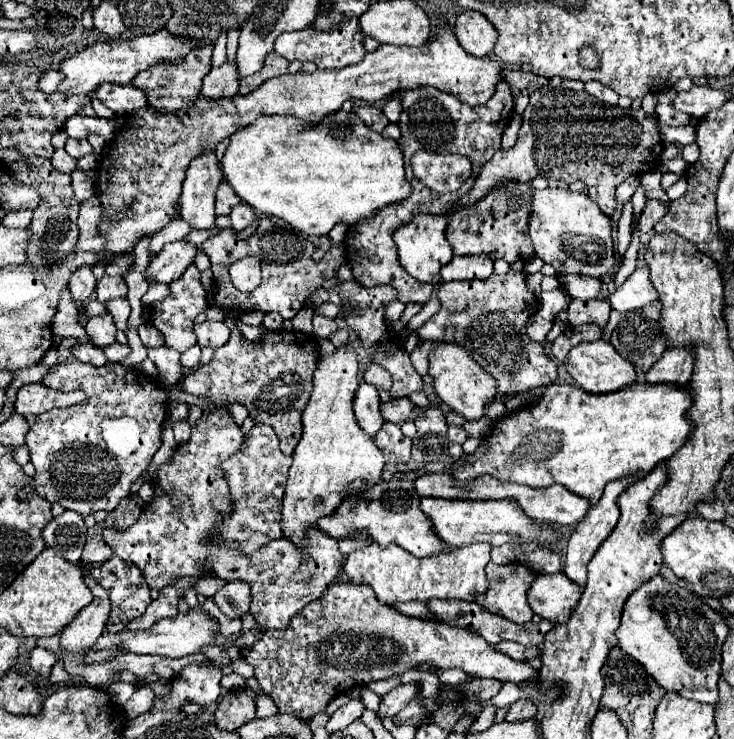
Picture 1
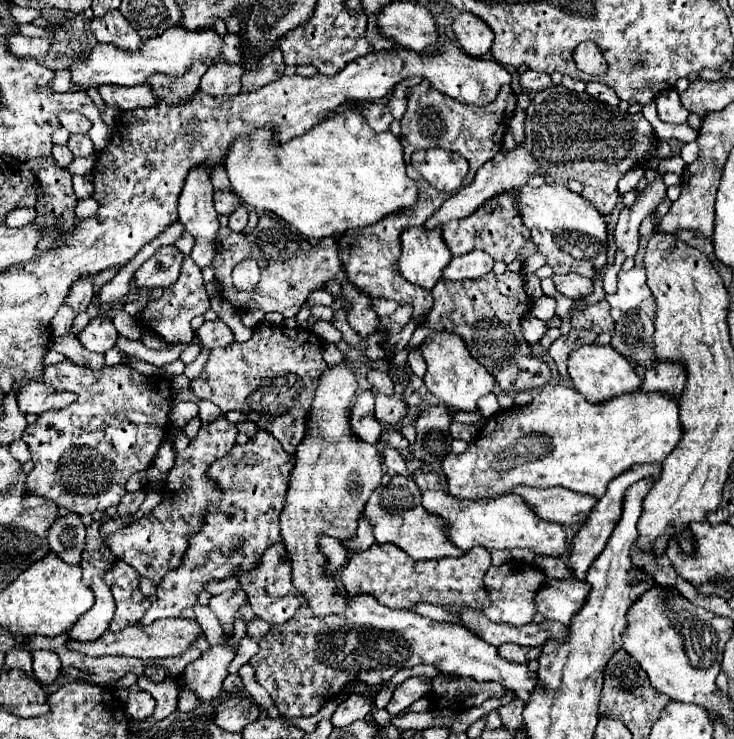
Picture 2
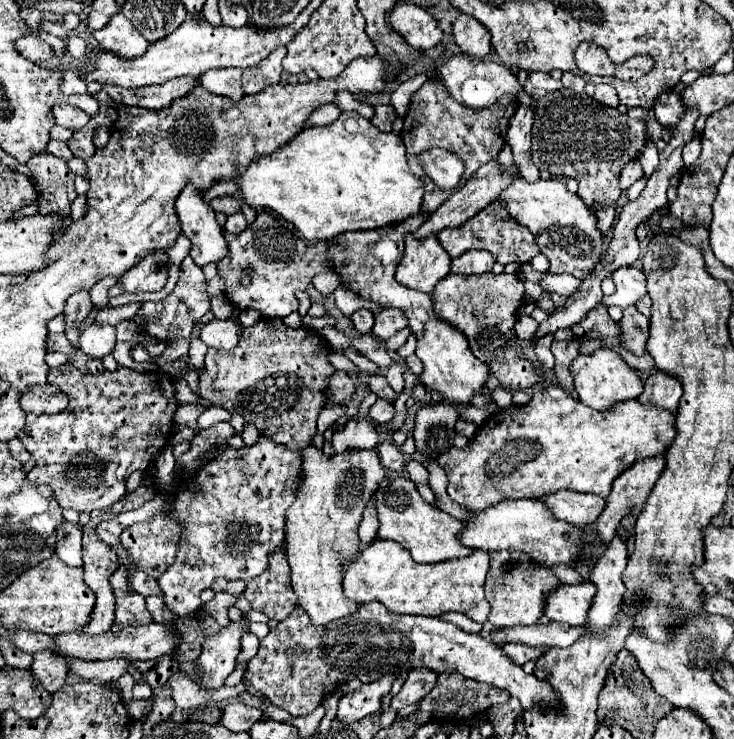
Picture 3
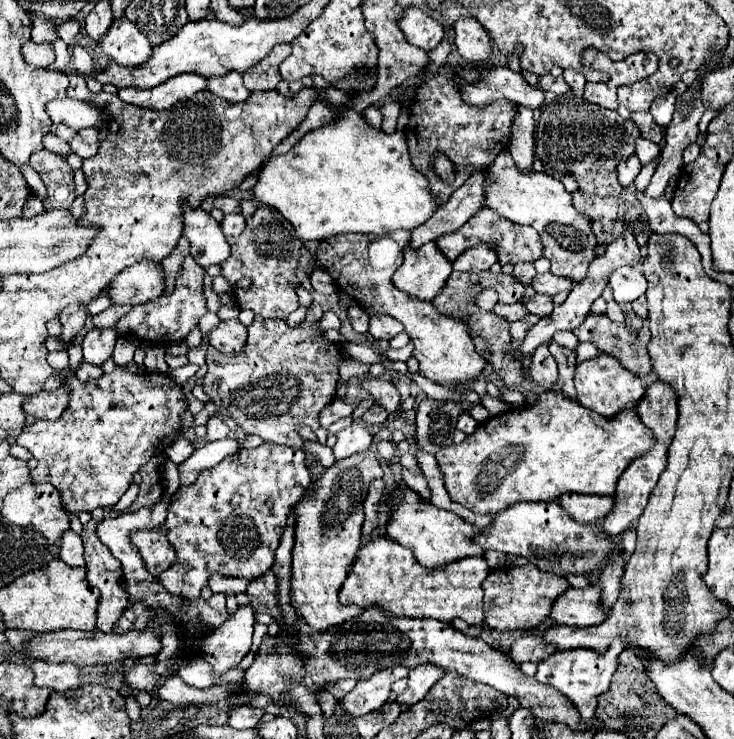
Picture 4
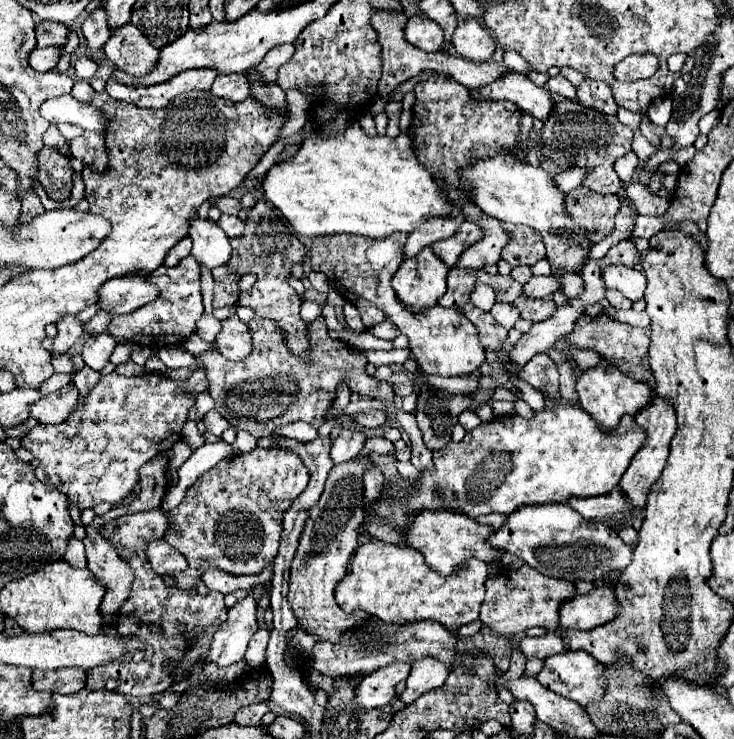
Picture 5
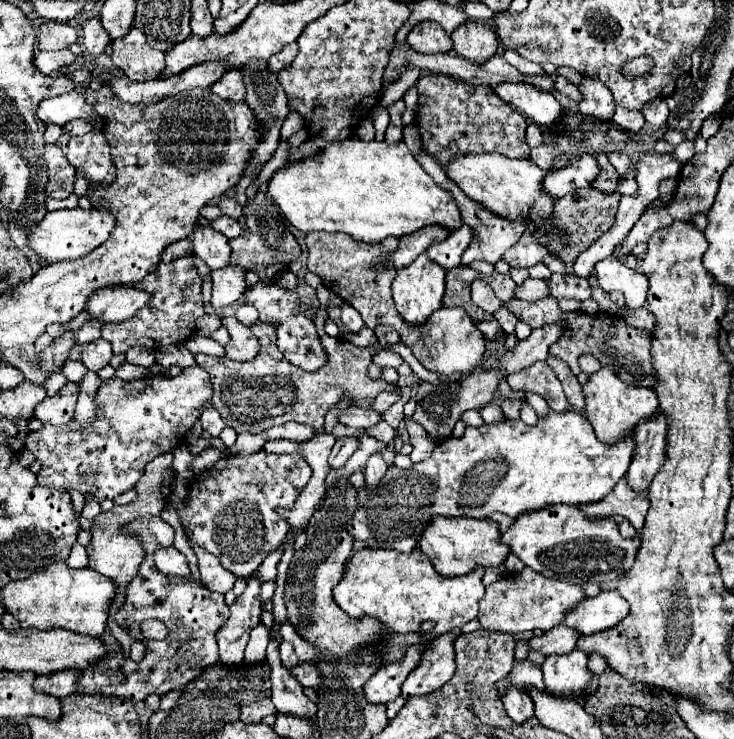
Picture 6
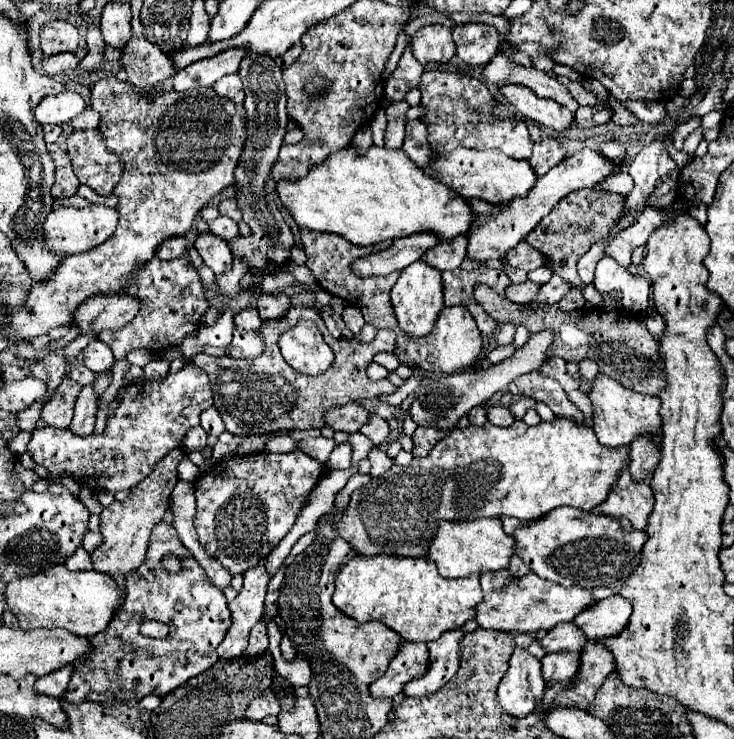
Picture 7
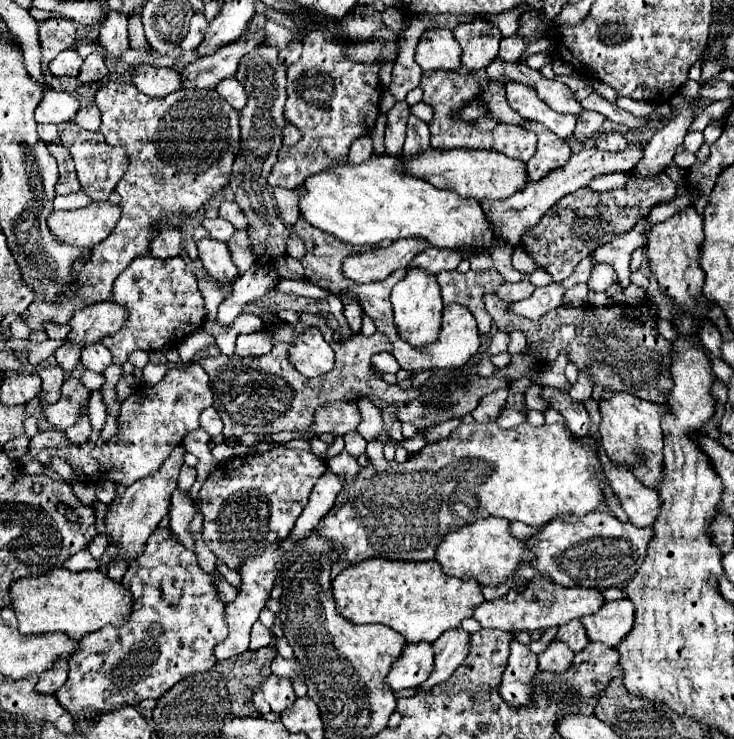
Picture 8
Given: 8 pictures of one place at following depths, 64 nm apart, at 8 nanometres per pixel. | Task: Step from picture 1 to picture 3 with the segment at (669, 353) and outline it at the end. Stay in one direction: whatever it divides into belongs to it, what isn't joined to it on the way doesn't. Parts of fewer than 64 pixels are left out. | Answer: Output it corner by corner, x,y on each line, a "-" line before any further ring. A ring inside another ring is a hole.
652,370
638,402
646,404
646,406
658,406
662,410
676,414
680,396
682,396
682,384
676,378
664,374
664,372

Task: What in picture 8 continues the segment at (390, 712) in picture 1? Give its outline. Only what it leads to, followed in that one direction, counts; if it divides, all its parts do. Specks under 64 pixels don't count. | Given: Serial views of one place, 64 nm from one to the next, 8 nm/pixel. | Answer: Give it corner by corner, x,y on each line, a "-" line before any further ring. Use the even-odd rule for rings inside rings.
454,628
454,630
444,632
436,642
432,642
434,652
436,652
436,666
434,666
434,672
430,674
430,678
418,686
420,692
448,680
448,676
468,656
468,640
470,640
468,632
464,632
462,628

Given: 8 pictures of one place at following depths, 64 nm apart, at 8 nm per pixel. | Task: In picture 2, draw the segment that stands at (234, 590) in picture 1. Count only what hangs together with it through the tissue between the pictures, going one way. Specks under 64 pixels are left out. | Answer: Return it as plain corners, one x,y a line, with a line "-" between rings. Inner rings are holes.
228,590
228,592
222,592
222,594
214,596
214,598
210,598
210,608
212,608
212,612
216,616
224,616
224,630
230,630
232,624
234,624
234,614
246,602
248,602
246,592

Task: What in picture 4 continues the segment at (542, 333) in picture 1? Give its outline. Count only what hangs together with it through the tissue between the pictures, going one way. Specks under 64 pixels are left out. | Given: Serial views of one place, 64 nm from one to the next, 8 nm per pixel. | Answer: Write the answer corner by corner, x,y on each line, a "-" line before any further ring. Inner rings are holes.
518,320
518,322
510,324
510,336
512,336
512,340
522,342
524,336
526,336
526,330
528,330
528,324
524,320

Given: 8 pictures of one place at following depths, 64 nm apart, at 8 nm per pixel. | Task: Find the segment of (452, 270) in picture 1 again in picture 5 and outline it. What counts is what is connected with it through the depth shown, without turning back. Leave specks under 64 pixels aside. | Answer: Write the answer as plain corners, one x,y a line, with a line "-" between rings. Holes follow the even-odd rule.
442,182
442,188
446,190
446,194
450,196
452,204
458,206
458,210
462,212
464,220
468,222
476,222
484,236
482,240
478,240
476,244
472,244
458,260
458,266
462,268
474,268
474,270
480,270
484,264
496,264
500,260
500,252
502,248
510,242
510,236
508,232
502,228
500,220
480,212
480,208
476,208
476,204
472,204
460,188
454,188
446,182

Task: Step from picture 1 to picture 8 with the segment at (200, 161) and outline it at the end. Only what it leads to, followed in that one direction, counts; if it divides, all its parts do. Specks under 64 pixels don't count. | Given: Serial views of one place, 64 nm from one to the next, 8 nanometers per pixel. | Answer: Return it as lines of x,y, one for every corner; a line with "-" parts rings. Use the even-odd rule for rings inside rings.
204,238
196,246
198,246
198,258
200,258
200,262
204,264
206,272
216,282
220,282
224,286
230,286
230,284
236,282
236,278
240,274
238,274
238,268
232,264
228,246
224,242

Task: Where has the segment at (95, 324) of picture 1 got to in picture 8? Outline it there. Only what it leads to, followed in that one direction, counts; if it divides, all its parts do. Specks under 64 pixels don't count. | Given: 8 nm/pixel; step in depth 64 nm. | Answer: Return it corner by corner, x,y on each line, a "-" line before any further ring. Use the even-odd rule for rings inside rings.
96,342
96,344
88,344
88,346
82,348
80,364
86,370
102,374
112,364
112,356
110,356
110,352
108,352
106,346
102,346
100,342

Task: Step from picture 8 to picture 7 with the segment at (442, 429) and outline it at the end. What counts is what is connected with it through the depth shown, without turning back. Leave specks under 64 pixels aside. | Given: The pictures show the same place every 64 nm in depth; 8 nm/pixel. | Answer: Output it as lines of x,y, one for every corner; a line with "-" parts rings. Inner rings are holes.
418,426
412,440
414,440
414,456
426,456
436,442
440,442
448,432
451,432
454,427
449,428
447,431
436,430
434,426

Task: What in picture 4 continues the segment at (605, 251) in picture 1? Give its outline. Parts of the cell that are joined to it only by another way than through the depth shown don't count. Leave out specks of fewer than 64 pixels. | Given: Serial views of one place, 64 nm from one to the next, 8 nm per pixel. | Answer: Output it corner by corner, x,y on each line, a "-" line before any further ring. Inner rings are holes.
508,150
500,152
482,172
486,176
484,206
514,224
528,224
538,230
544,244
544,256
552,264
550,272
580,282
586,276
588,264
596,258
596,236
592,234
592,224
586,216
574,210
572,196
564,190
564,184
546,172
528,174
518,170

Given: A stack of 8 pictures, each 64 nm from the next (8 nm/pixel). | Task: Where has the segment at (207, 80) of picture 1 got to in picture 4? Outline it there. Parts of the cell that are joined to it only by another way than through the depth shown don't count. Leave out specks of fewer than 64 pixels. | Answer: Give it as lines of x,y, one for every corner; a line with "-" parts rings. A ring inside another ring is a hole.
228,72
220,78
208,78
208,90
228,102
244,102
250,92
242,84
242,74
240,72

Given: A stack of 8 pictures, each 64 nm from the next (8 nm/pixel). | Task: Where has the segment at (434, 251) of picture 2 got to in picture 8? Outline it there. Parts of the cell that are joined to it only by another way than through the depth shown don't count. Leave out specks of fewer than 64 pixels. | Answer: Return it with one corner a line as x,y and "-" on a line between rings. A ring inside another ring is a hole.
410,268
408,276
402,282
398,282
392,290
392,306
394,306
394,316
396,316
396,328
404,342
412,344
414,348
424,348
438,340
444,304
442,304
440,288
434,276
426,274
420,268

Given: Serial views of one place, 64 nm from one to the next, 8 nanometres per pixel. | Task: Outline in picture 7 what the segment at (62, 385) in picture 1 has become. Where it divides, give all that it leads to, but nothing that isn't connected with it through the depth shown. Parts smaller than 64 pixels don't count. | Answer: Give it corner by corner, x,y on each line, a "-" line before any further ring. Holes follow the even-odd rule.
186,364
182,370
174,374
170,372
166,378
156,382
144,380
128,384
124,386
122,402
108,420
104,434
90,434
80,438
68,428
60,430
50,426
32,432
28,454
36,464
46,466
52,472
52,478
34,484
34,492
44,492
52,484
54,476
64,472
76,474
80,486
84,484
90,488
106,488
110,492
130,490
142,478
146,478
170,450
180,448
186,432
200,424
200,412
210,406
212,388
208,374
194,364

